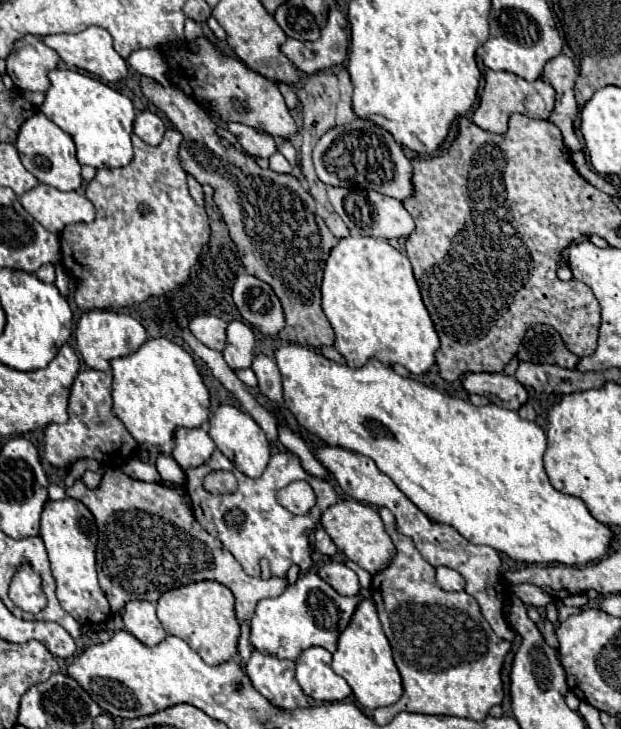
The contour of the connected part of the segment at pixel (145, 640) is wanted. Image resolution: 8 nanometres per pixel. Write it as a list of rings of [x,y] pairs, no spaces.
[[[129,601],[125,605],[123,623],[133,637],[137,637],[143,645],[149,645],[149,647],[161,643],[167,637],[167,633],[163,631],[157,619],[155,605],[149,601]]]

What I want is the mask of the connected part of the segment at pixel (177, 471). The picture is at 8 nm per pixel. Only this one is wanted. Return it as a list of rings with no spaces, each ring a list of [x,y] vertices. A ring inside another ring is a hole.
[[[159,455],[159,459],[157,459],[155,465],[157,465],[157,471],[161,473],[161,479],[163,479],[163,481],[175,481],[175,483],[179,483],[179,485],[185,483],[183,469],[179,467],[179,463],[177,463],[173,457],[169,457],[169,455]]]

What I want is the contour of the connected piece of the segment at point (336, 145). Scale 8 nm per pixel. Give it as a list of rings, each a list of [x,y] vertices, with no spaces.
[[[355,119],[343,127],[333,127],[319,139],[315,145],[315,171],[323,183],[335,187],[365,191],[373,189],[399,201],[405,201],[415,193],[413,167],[403,147],[397,145],[391,133],[387,133],[383,127],[365,119]]]

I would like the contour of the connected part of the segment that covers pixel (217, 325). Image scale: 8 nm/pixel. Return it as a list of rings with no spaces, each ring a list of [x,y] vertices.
[[[195,315],[189,319],[191,333],[201,343],[205,343],[209,349],[215,349],[215,351],[223,351],[223,347],[227,343],[225,327],[227,327],[227,323],[215,315]]]

